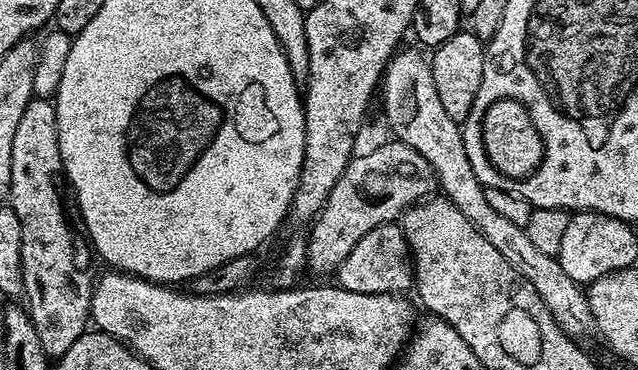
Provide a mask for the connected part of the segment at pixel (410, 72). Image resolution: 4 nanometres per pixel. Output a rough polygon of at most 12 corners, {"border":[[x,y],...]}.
{"border":[[395,51],[380,84],[391,135],[536,288],[569,338],[591,333],[583,287],[490,207],[429,61]]}

